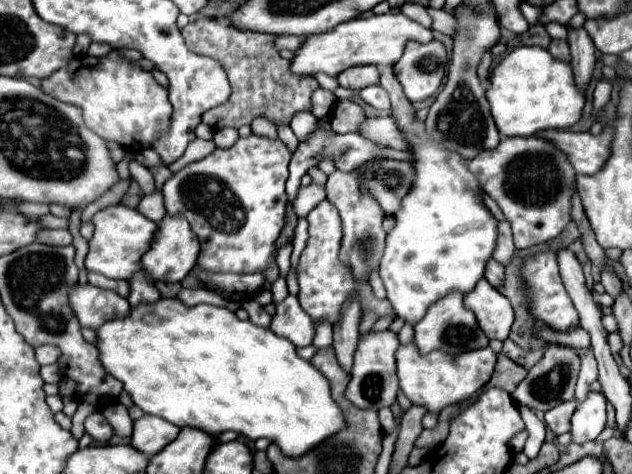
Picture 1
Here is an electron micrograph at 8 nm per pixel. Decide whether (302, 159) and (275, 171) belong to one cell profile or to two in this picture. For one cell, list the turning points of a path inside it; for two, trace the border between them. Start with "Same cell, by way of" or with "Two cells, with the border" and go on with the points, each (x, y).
Two cells, with the border (277, 250), (276, 242), (285, 226), (288, 203), (286, 182), (289, 178), (288, 166), (292, 159), (292, 152)

